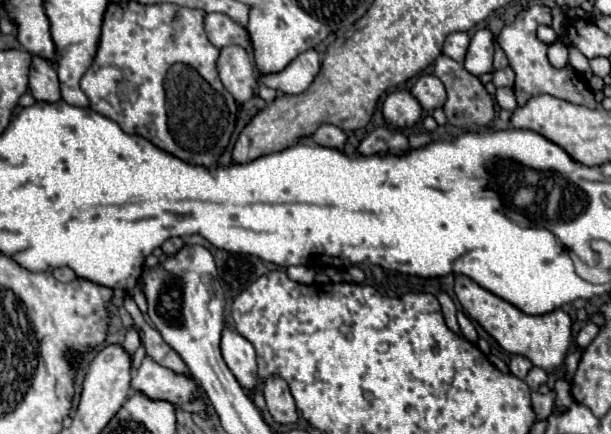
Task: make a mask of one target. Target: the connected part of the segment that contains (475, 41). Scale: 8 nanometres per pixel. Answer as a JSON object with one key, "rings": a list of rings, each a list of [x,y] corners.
{"rings":[[[482,28],[470,40],[464,68],[474,76],[482,76],[484,72],[492,70],[492,56],[494,56],[494,34],[488,28]]]}

